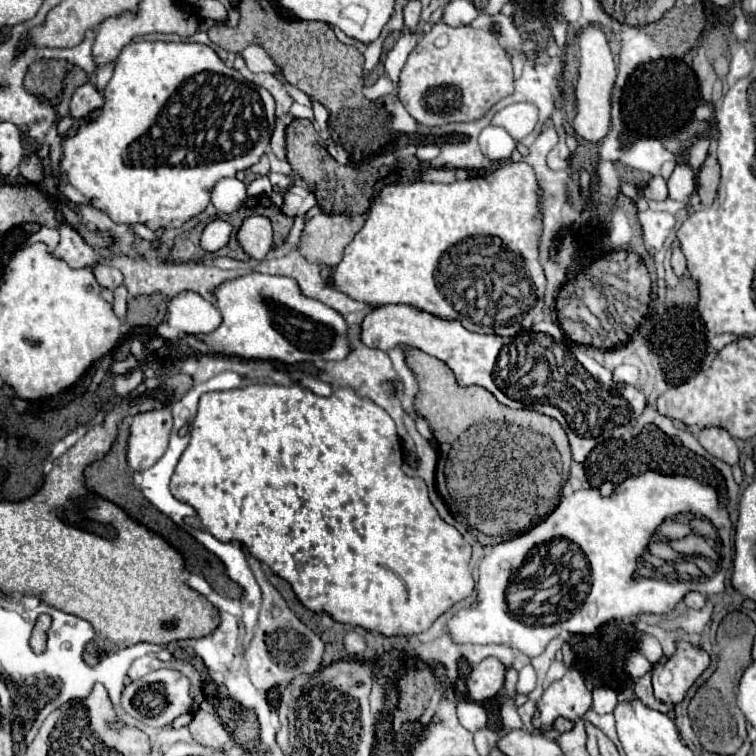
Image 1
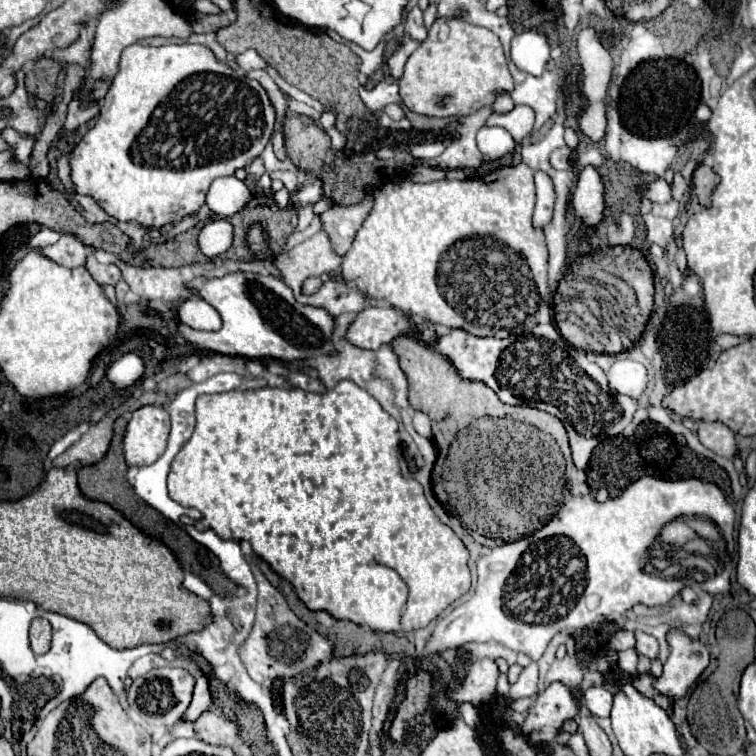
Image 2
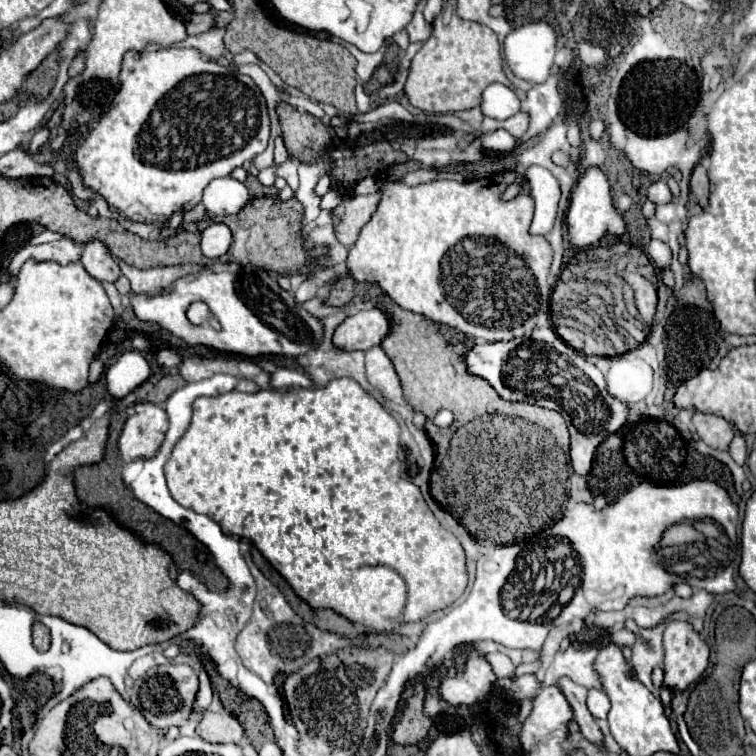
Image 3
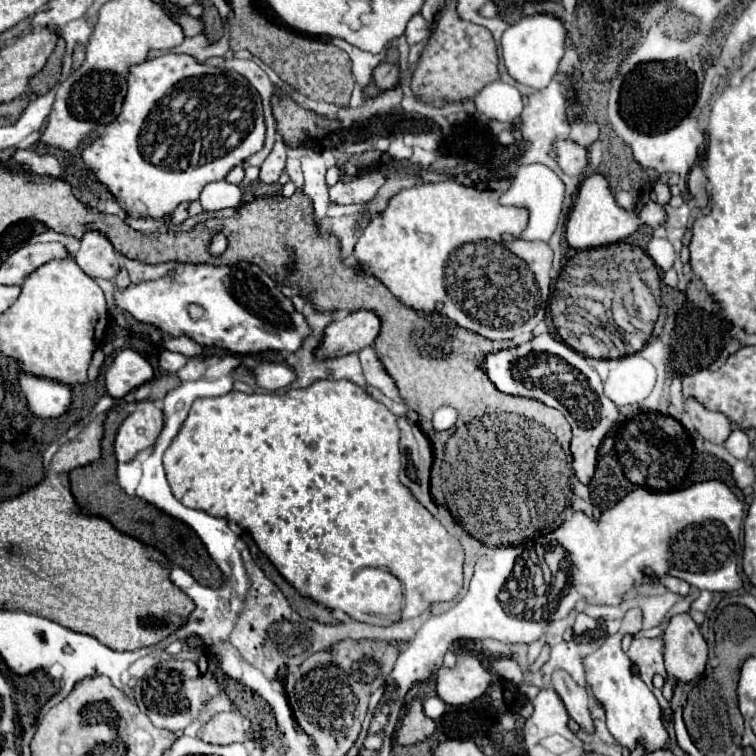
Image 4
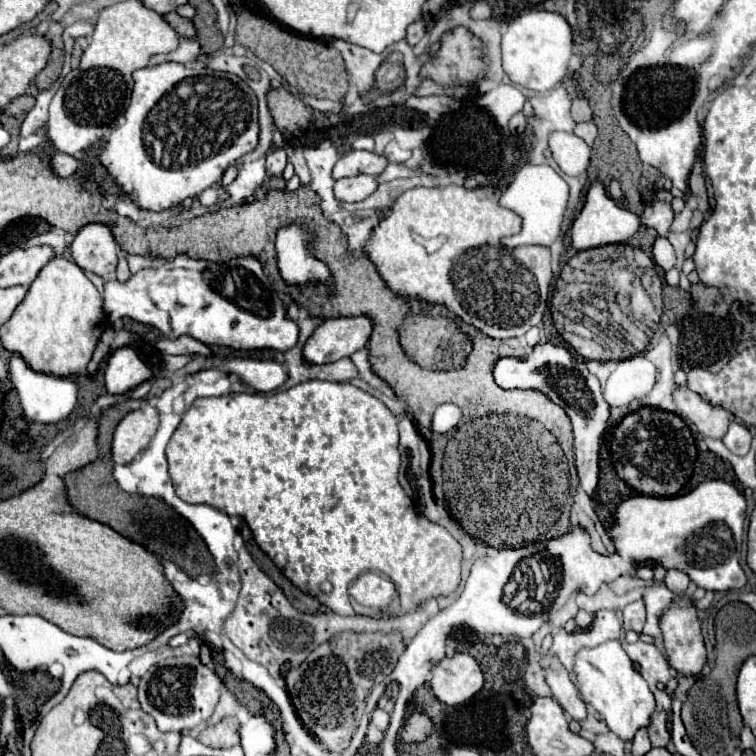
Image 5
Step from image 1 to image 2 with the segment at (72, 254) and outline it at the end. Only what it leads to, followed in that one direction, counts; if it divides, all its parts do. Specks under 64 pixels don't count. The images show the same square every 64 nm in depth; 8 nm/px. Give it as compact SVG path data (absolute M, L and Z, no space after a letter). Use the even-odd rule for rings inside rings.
M62 234L62 238L52 244L52 246L46 246L42 248L40 252L58 262L60 266L66 266L66 268L76 268L76 266L84 266L86 262L86 256L88 256L88 246L84 246L76 236L70 236L70 234Z

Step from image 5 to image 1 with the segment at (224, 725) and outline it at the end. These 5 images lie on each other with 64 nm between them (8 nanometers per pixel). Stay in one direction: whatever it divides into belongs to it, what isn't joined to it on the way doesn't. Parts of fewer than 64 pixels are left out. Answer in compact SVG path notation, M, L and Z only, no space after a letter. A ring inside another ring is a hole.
M206 710L196 712L196 716L190 724L190 732L196 742L210 746L210 748L216 748L216 750L220 750L226 742L232 740L232 734L224 728L218 714L212 714Z

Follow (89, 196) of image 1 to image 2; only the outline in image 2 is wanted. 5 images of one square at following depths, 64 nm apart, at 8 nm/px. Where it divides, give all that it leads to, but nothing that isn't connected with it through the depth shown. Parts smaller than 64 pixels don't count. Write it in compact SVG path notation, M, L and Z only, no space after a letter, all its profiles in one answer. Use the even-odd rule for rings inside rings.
M132 44L122 52L120 70L102 102L102 112L98 122L82 136L82 140L76 144L76 148L70 154L70 166L72 166L72 182L80 194L92 196L110 216L114 216L118 222L140 222L146 228L162 228L166 224L176 224L184 216L194 214L202 204L204 196L212 184L214 178L220 176L232 176L238 168L244 168L250 164L256 156L262 154L266 148L274 128L274 108L266 96L266 90L260 88L254 82L248 82L246 78L240 78L228 64L222 64L214 58L214 54L200 44L168 44L160 48L146 48L142 44Z

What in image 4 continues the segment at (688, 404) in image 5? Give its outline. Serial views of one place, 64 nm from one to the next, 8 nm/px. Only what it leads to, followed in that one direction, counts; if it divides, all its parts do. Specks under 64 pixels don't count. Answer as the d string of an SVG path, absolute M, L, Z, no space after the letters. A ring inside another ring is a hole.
M686 398L684 400L684 410L688 412L690 420L696 426L696 432L710 442L718 444L718 438L728 438L730 430L732 430L732 422L730 418L726 418L726 414L722 412L712 412L706 410L696 398Z

